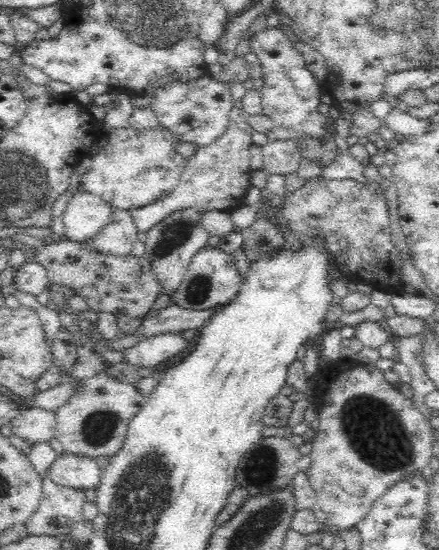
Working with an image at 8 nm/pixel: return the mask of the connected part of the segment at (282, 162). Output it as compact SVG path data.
M294 139L268 141L261 146L261 159L268 175L296 173L302 160L300 147Z

